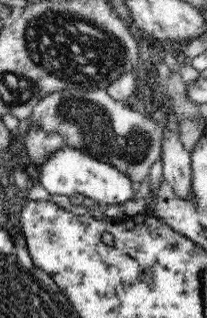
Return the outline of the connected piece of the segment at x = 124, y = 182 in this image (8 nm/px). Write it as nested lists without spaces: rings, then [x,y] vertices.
[[[64,145],[50,153],[40,165],[39,181],[51,195],[83,195],[91,198],[95,204],[107,208],[109,205],[121,205],[131,199],[139,188],[139,182],[133,182],[116,167],[93,159],[87,153]]]

